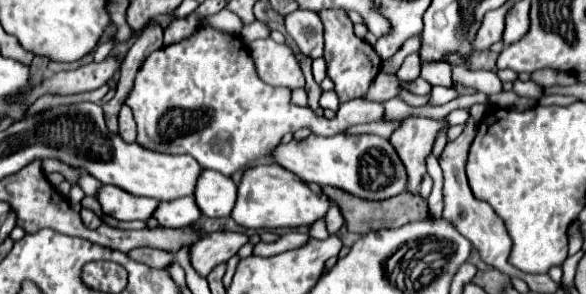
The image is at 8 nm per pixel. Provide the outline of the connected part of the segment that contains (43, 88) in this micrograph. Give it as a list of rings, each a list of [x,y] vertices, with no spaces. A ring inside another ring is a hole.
[[[112,55],[112,57],[108,57],[102,63],[92,61],[88,65],[78,67],[76,71],[62,71],[62,73],[50,75],[50,77],[44,79],[42,85],[38,85],[34,91],[30,91],[20,101],[34,103],[44,93],[68,95],[68,93],[84,93],[84,91],[98,89],[100,85],[108,83],[114,77],[114,73],[120,69],[120,63],[122,63],[122,59]]]

